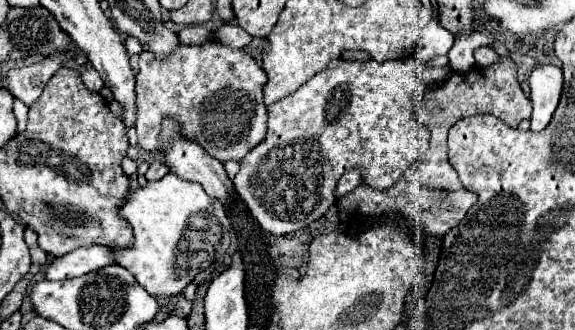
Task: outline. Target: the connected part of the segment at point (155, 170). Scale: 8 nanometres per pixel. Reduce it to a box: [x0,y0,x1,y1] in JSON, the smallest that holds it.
[146,160,170,182]

